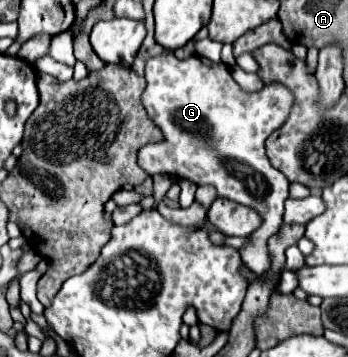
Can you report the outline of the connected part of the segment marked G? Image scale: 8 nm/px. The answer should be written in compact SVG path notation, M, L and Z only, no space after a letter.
M173 52L149 58L145 66L145 80L147 88L141 94L141 104L147 110L149 118L163 130L165 140L141 148L141 152L137 154L137 164L149 176L169 174L173 178L187 178L197 186L215 186L221 198L229 198L233 202L255 208L263 216L263 226L249 236L249 244L243 246L239 252L251 272L263 274L269 268L267 240L283 224L283 202L289 198L289 180L271 166L269 158L265 156L265 140L269 132L281 128L281 124L285 122L293 104L291 92L281 84L269 84L259 92L245 92L233 80L229 66L213 64L199 56L179 60Z

